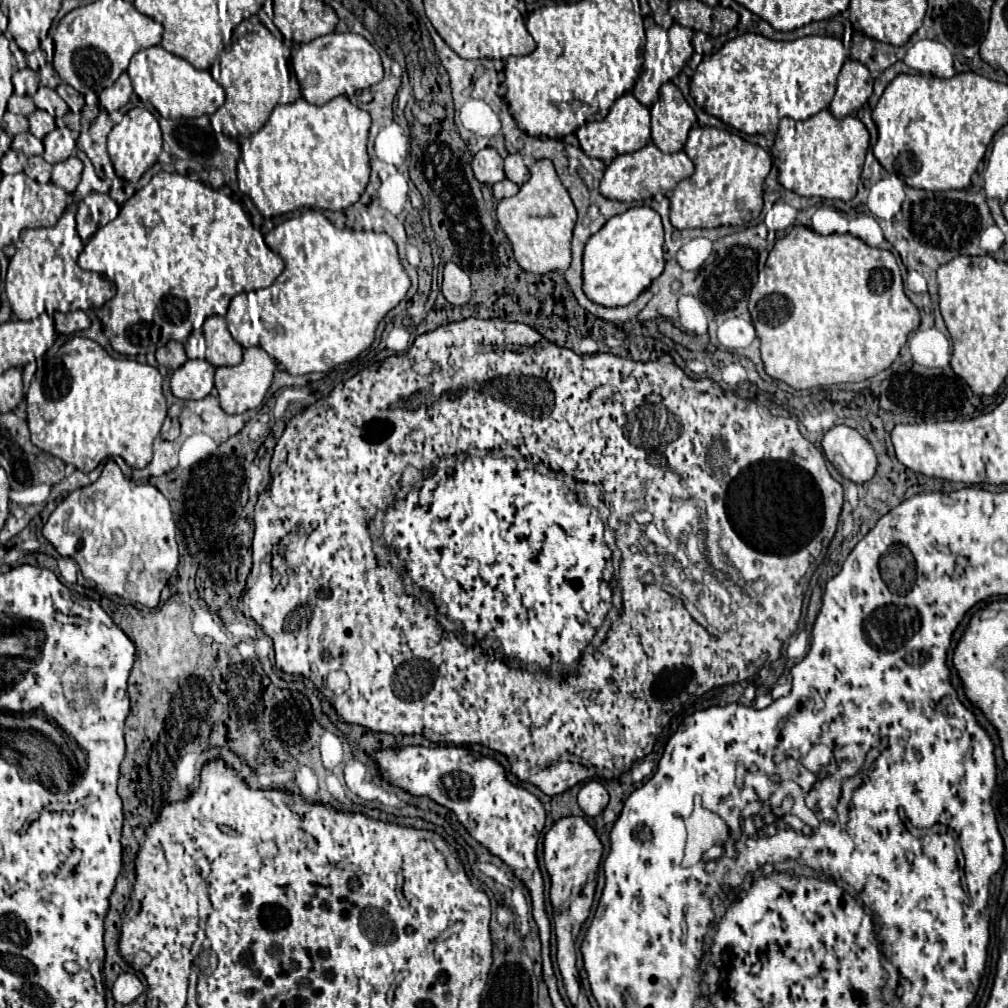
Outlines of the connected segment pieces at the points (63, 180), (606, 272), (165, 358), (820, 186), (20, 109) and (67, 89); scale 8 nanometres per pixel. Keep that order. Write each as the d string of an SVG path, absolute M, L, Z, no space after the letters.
M72 155L72 157L68 157L66 161L54 165L52 183L54 183L54 185L60 185L60 187L66 189L68 193L74 193L76 187L78 187L78 183L80 183L82 169L84 169L82 161Z
M632 207L594 233L584 247L584 293L604 307L632 303L664 271L664 229L660 215L650 207Z
M170 341L168 345L164 345L156 352L157 362L162 363L168 369L178 369L180 365L186 363L186 359L188 357L186 357L182 343L176 343L176 341Z
M822 109L820 113L804 121L784 117L780 121L780 129L774 143L778 181L786 189L804 197L850 201L856 195L856 187L860 183L868 145L870 135L864 123L854 115L836 119L828 109Z
M13 94L8 100L7 111L24 115L24 117L28 117L32 111L36 110L36 105L34 105L34 101L32 101L32 97L28 95L20 96L17 94Z
M60 83L56 91L68 103L70 111L74 113L80 113L82 111L82 107L85 105L84 97L74 87L70 87L68 83Z

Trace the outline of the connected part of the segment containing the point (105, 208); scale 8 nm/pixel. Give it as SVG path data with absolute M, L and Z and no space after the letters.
M90 193L80 201L76 213L76 229L80 239L86 243L96 233L96 229L115 219L119 211L120 206L110 195Z

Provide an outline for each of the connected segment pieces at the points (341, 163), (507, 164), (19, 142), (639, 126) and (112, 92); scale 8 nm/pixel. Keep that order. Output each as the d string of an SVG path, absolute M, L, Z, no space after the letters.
M304 97L290 105L278 105L266 125L242 141L238 163L238 185L264 217L276 217L300 207L340 211L354 205L364 193L370 177L370 159L366 153L370 117L346 97L334 97L324 105L312 105Z
M512 153L512 155L508 155L508 157L504 159L504 171L506 171L506 177L508 177L510 181L514 181L516 185L522 185L522 183L528 181L528 177L530 177L530 171L528 171L528 167L524 165L520 153Z
M24 132L16 135L11 143L10 149L18 153L18 159L28 160L32 156L42 155L44 152L43 142L30 132Z
M624 93L610 109L610 113L602 121L592 121L582 125L576 131L579 146L584 149L588 157L602 159L604 163L610 163L616 155L622 153L634 153L642 149L650 141L650 109L642 105L632 93Z
M122 73L112 87L108 87L100 93L100 103L102 103L102 107L106 107L108 113L112 113L112 111L124 107L130 101L130 95L132 95L130 77L128 77L128 73Z

